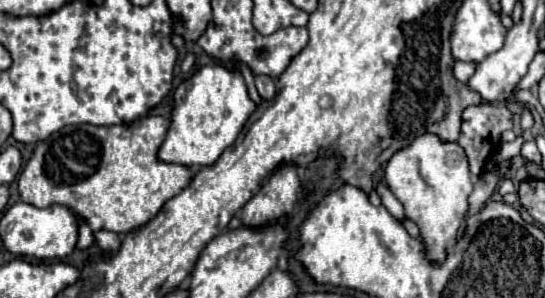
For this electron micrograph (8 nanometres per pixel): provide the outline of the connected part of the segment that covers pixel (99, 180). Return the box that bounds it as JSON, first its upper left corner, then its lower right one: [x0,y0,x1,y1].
[18,116,192,250]

